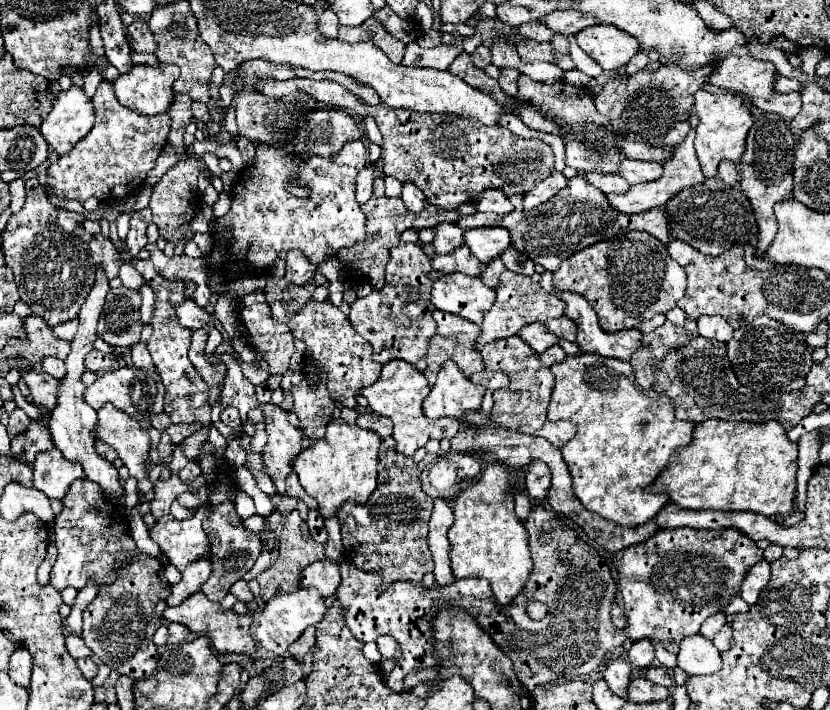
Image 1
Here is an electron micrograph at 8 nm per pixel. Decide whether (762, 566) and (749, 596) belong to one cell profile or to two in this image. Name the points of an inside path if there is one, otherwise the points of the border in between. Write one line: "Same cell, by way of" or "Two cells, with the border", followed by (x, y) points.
Same cell, by way of (755, 581)

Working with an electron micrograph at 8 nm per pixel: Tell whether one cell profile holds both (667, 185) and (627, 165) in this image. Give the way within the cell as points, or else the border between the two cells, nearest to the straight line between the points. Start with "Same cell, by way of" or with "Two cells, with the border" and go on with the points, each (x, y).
Two cells, with the border (632, 186), (639, 183), (648, 183), (660, 179), (663, 176), (664, 171), (662, 164)

